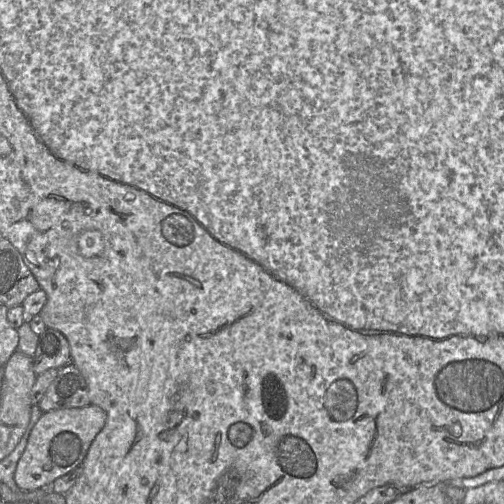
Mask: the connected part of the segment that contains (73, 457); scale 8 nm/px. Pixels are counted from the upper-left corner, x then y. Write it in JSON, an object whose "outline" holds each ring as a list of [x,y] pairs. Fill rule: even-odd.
{"outline":[[[94,404],[43,413],[31,431],[16,467],[14,481],[18,488],[21,491],[50,489],[57,478],[79,467],[106,420],[106,412]]]}

